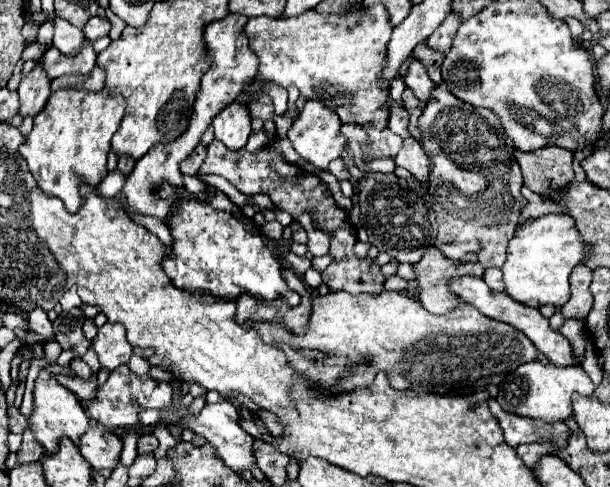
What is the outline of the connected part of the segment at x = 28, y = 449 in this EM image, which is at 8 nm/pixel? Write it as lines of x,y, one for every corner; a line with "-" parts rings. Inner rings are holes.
24,432
22,436
22,446
18,450
18,464
28,464
28,462
36,462
42,458
44,448
34,440
34,436
30,436
30,432

